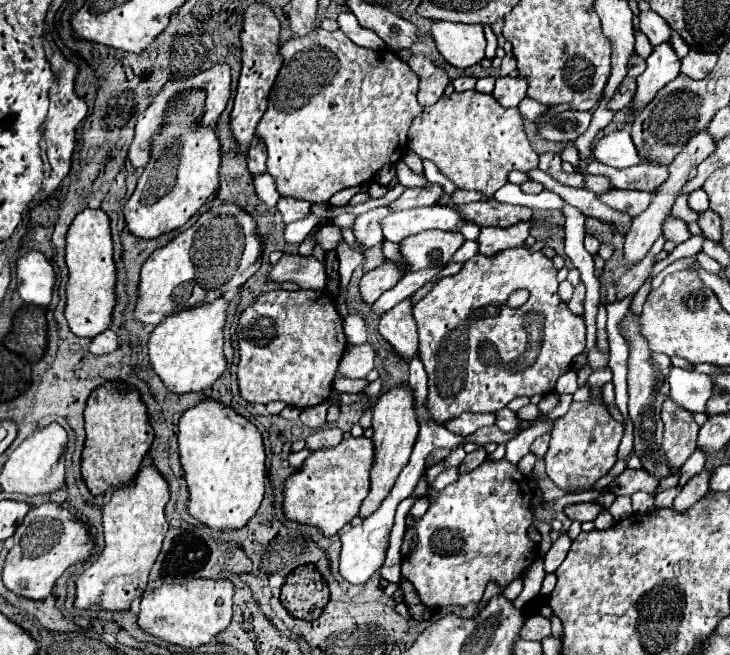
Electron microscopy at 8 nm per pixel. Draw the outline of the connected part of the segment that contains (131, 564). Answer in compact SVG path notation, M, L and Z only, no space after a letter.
M152 465L140 469L132 485L124 485L114 491L110 503L102 509L104 551L76 577L74 607L120 613L126 611L134 599L146 593L148 573L160 553L162 541L168 531L164 517L168 499L168 483Z

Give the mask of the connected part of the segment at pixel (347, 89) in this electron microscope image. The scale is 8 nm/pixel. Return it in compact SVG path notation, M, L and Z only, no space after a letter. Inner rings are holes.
M322 27L312 31L306 37L292 37L288 43L284 43L280 47L280 55L282 55L282 67L280 73L272 85L270 97L268 97L268 109L264 113L264 117L260 119L260 123L256 125L256 137L264 141L266 145L266 153L268 153L268 173L274 177L276 181L276 189L282 197L294 197L294 199L304 199L310 203L326 203L334 193L346 189L346 187L358 187L368 183L384 165L390 163L398 163L402 159L402 155L406 153L406 133L410 127L410 121L422 113L420 103L416 101L416 93L418 93L418 79L416 73L394 53L394 51L372 51L372 49L364 49L354 45L340 29L338 31L324 31Z

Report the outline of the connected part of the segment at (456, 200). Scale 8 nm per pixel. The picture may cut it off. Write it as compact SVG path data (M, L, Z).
M457 189L451 196L454 205L468 204L483 200L484 195L479 191Z

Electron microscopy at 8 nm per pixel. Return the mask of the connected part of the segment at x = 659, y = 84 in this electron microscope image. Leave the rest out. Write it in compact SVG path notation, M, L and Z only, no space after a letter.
M666 41L654 47L652 55L646 59L646 71L636 79L638 87L636 95L632 97L630 109L640 111L642 107L646 107L666 83L678 77L678 73L680 73L680 59L670 47L670 43Z

